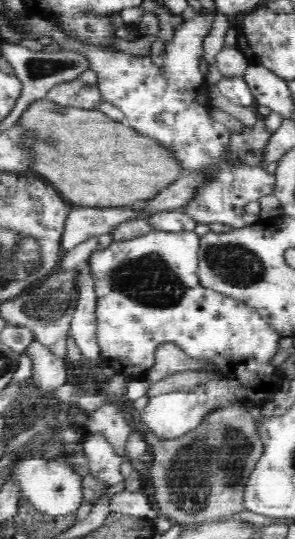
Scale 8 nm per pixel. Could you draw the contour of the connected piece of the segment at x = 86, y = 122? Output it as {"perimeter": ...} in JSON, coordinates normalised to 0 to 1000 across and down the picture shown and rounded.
{"perimeter":[[[125,184],[71,212],[58,226],[61,232],[75,232],[75,236],[88,236],[92,239],[122,239],[122,249],[129,249],[129,256],[115,258],[115,271],[108,271],[108,278],[122,282],[122,295],[112,297],[108,304],[115,308],[115,319],[129,319],[163,338],[176,338],[190,345],[190,353],[203,356],[203,364],[247,382],[346,386],[458,382],[475,373],[508,371],[522,364],[542,362],[559,349],[569,349],[583,340],[597,340],[600,332],[627,321],[624,308],[600,297],[597,284],[586,278],[536,265],[522,254],[502,252],[492,247],[471,247],[461,239],[441,241],[434,234],[420,234],[420,226],[414,230],[407,226],[386,226],[380,219],[366,219],[359,212],[332,202],[292,204],[258,199],[197,197],[166,186]]]}

